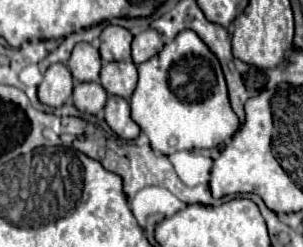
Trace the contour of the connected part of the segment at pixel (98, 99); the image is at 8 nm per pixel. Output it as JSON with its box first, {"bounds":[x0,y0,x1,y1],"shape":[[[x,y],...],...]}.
{"bounds":[73,82,107,114],"shape":[[[77,82],[73,88],[73,102],[81,112],[99,114],[107,102],[107,92],[99,82]]]}

